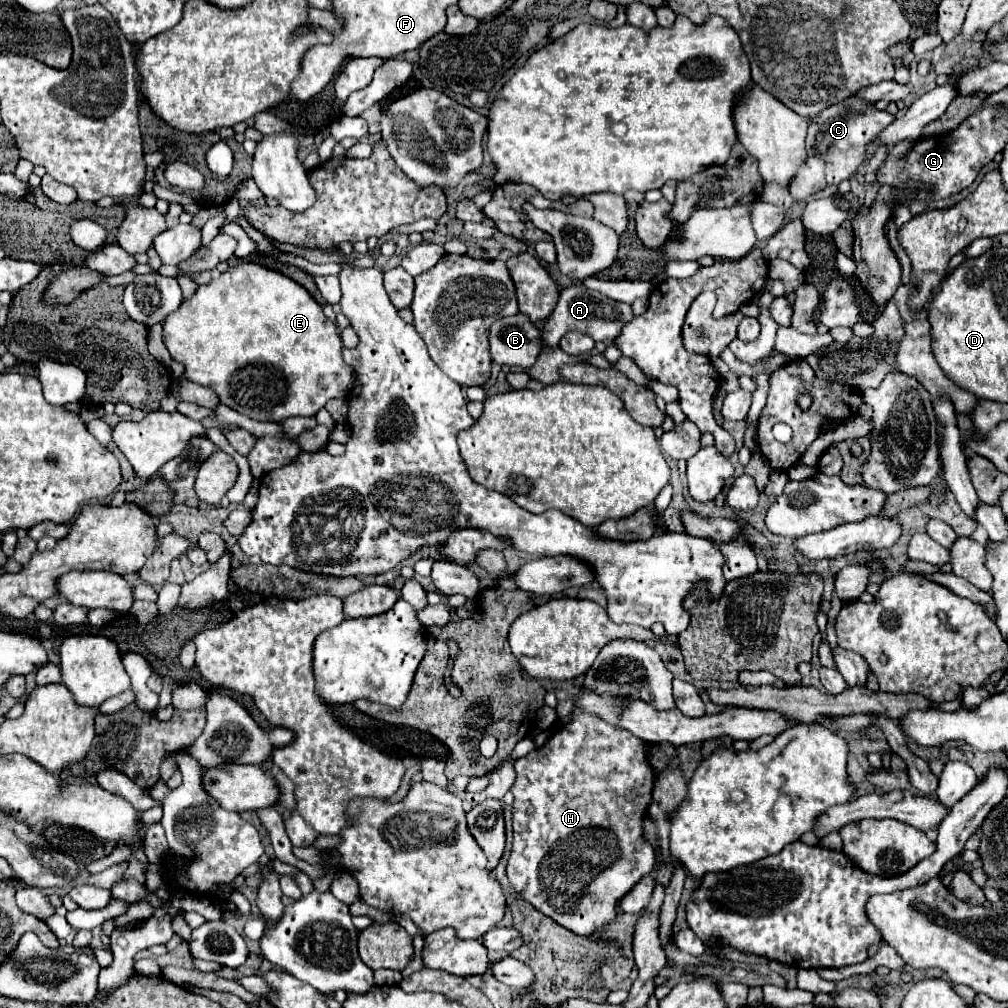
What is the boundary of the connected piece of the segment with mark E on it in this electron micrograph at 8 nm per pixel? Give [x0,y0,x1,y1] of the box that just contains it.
[163,263,355,423]

